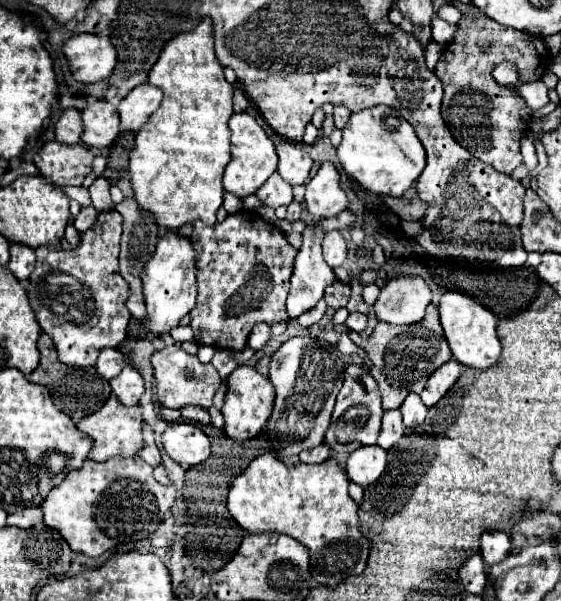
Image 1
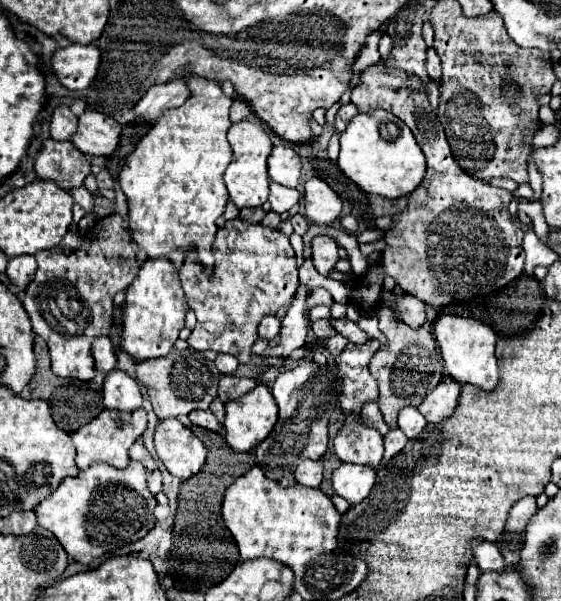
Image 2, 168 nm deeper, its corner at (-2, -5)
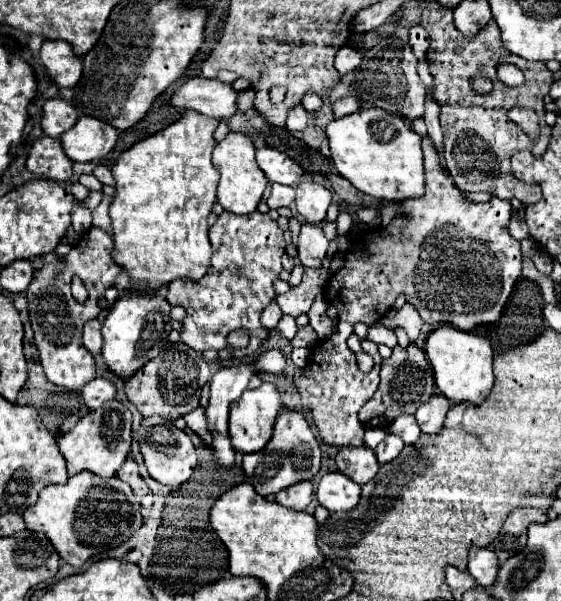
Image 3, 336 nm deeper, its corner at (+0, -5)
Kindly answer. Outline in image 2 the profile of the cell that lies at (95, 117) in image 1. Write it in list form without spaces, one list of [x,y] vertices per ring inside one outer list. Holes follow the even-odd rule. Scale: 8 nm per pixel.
[[[85,111],[79,117],[79,127],[71,137],[71,143],[83,155],[111,155],[117,149],[121,125],[99,111]]]

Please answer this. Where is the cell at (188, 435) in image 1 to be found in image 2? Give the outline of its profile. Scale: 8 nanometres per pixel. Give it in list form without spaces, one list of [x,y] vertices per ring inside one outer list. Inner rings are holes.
[[[173,417],[157,423],[153,445],[165,469],[181,481],[199,473],[207,457],[205,445]]]

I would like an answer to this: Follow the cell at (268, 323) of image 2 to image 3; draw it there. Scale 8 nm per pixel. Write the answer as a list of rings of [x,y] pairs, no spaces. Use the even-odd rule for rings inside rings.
[[[273,301],[263,313],[261,313],[261,323],[265,325],[265,329],[275,329],[277,327],[277,323],[279,323],[279,319],[281,319],[281,309],[279,309],[279,305]]]

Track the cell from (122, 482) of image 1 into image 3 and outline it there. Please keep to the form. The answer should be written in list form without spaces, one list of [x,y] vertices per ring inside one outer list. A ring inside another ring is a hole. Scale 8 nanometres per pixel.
[[[77,473],[65,485],[49,485],[39,493],[35,505],[23,513],[29,531],[45,533],[57,553],[73,567],[81,567],[89,557],[105,553],[129,541],[143,525],[141,503],[133,489],[115,477],[99,477],[95,473]]]

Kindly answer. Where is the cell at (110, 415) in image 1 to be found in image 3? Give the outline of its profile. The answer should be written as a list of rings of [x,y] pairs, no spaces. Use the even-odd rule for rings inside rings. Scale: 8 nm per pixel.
[[[109,401],[107,405],[91,411],[87,417],[83,417],[69,433],[59,437],[59,449],[67,461],[69,475],[75,475],[79,471],[93,471],[101,477],[111,477],[119,471],[119,467],[125,463],[129,449],[131,449],[131,411],[121,401]]]

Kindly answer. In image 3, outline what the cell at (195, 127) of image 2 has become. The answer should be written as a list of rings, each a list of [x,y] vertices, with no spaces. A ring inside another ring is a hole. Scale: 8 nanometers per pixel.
[[[185,109],[175,123],[135,143],[113,165],[117,189],[117,195],[109,209],[115,241],[113,257],[119,265],[123,265],[123,269],[129,271],[131,283],[135,283],[143,291],[155,291],[179,277],[197,281],[199,277],[203,277],[203,273],[207,273],[207,265],[211,263],[207,217],[217,201],[219,185],[219,171],[211,163],[211,153],[215,147],[213,133],[217,127],[219,119],[203,117],[201,113],[193,113],[193,109]]]

